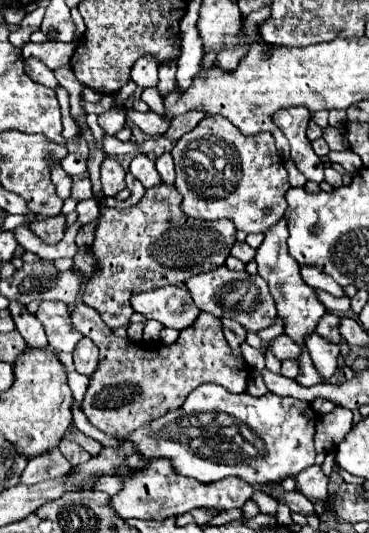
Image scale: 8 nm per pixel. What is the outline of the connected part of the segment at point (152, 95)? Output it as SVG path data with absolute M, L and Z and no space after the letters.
M157 87L145 89L141 95L141 99L149 105L152 111L158 113L160 116L164 115L164 104Z

